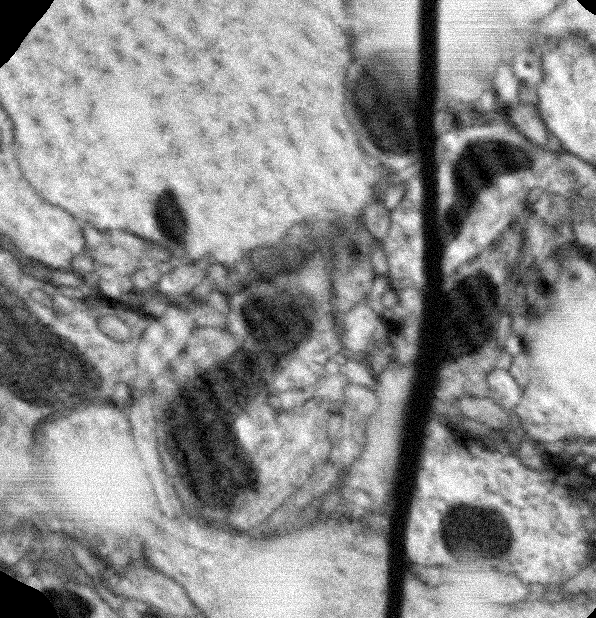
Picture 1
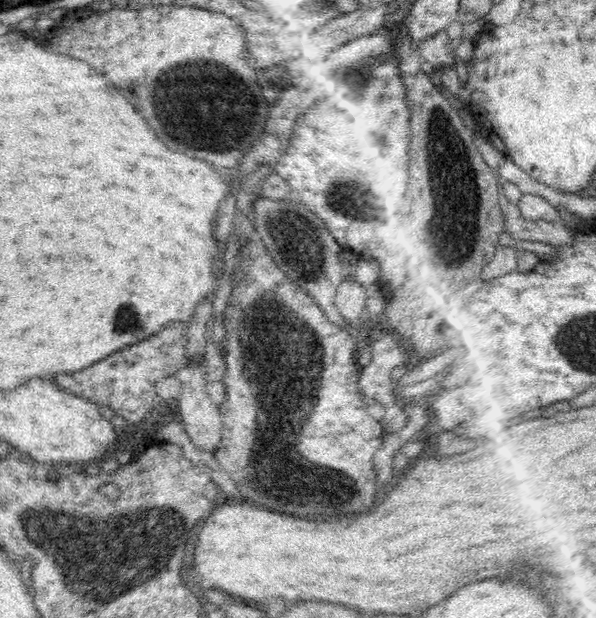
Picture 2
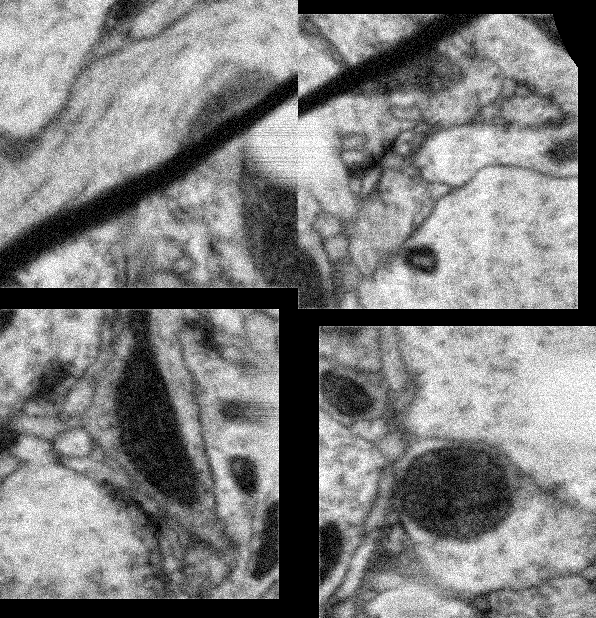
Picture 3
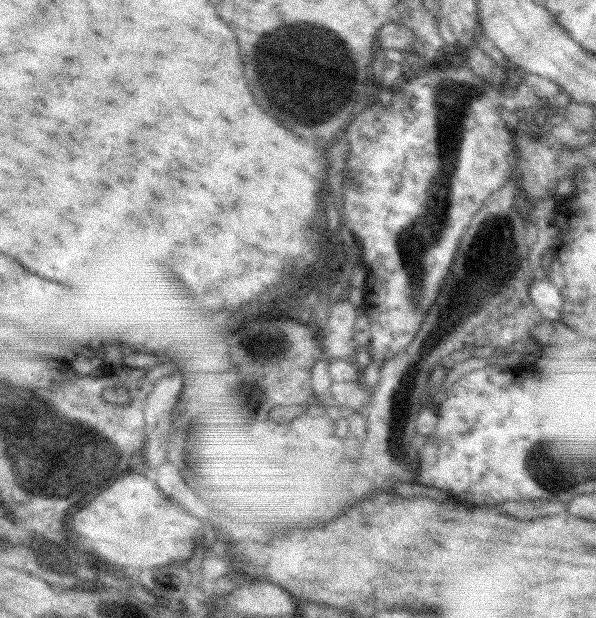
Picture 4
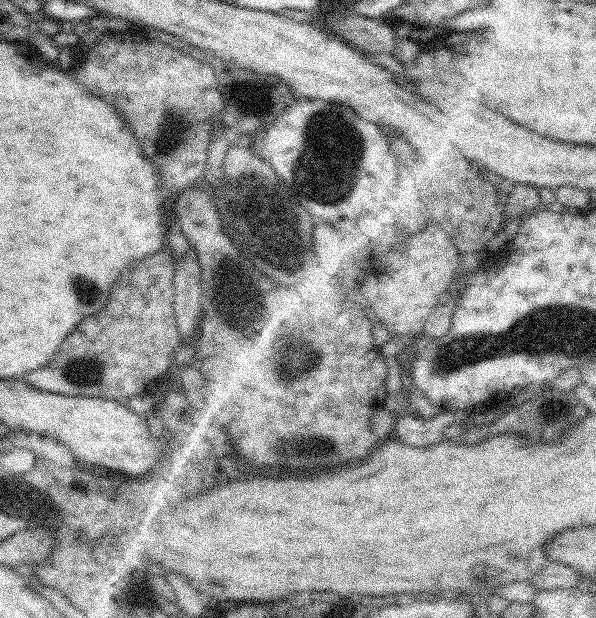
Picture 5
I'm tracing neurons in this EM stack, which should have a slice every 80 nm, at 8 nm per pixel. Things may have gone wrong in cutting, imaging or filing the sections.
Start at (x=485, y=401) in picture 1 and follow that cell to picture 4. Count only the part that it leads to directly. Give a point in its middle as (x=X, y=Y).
(x=555, y=333)

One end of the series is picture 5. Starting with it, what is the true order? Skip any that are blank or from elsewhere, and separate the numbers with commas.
5, 2, 3, 1, 4

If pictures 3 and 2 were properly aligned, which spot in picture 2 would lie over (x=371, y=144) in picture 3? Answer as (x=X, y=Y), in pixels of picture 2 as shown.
(x=151, y=459)

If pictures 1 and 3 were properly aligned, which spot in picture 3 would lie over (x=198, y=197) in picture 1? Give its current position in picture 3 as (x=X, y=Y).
(x=413, y=288)

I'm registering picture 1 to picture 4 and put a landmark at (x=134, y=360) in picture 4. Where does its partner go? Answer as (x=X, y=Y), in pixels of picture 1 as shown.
(x=132, y=300)

